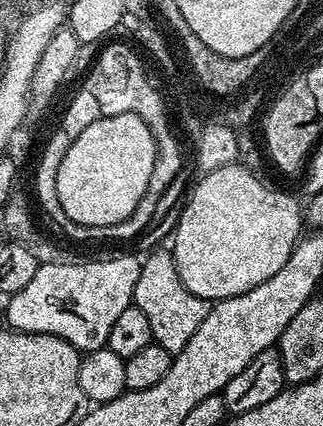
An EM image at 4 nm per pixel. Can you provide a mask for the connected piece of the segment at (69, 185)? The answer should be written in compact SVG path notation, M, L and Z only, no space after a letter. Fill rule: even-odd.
M122 114L99 117L93 124L89 124L89 128L85 128L85 132L81 132L81 136L77 136L77 140L73 140L73 148L65 152L61 168L57 168L57 200L61 200L65 216L82 226L117 224L125 220L147 194L154 158L154 136L141 116Z

